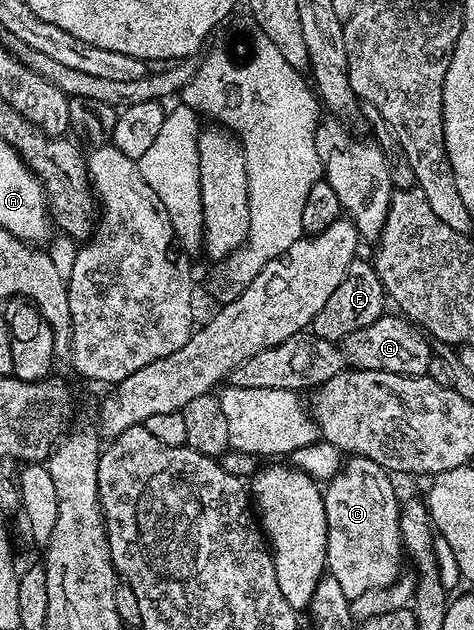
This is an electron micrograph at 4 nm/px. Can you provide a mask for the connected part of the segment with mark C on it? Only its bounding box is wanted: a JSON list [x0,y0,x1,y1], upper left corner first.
[323,455,402,599]

